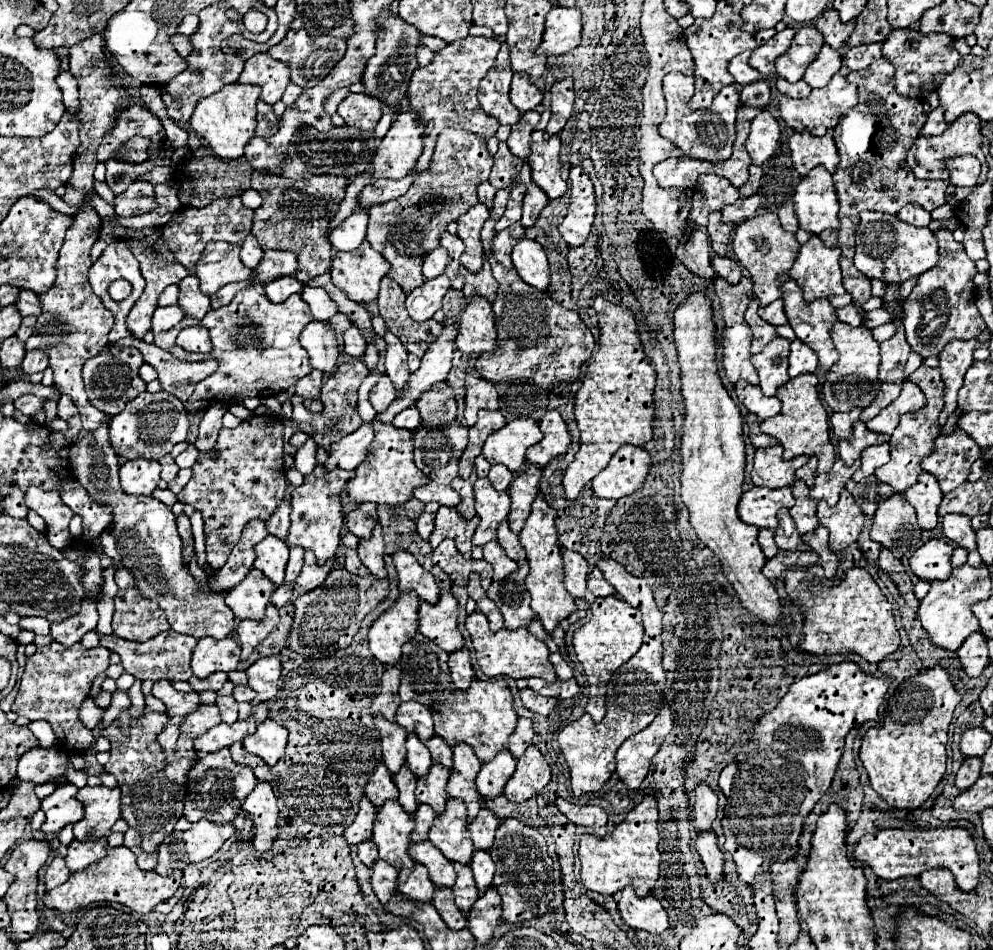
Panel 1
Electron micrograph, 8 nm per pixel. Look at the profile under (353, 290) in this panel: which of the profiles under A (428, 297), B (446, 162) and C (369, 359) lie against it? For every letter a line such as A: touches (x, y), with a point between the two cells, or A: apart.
A: apart
B: touches (380, 254)
C: apart

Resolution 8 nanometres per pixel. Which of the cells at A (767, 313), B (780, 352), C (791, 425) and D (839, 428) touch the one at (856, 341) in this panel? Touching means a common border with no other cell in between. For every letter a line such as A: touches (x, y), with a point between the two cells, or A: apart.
A: apart
B: apart
C: touches (822, 399)
D: touches (847, 410)

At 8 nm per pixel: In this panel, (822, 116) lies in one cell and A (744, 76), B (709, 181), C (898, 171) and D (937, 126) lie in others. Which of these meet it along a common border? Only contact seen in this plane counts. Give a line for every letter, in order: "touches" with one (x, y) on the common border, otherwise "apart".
A: apart
B: apart
C: touches (854, 105)
D: apart

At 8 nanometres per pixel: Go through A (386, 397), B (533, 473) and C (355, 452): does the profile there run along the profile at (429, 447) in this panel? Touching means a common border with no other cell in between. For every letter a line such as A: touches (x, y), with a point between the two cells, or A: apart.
A: apart
B: apart
C: apart

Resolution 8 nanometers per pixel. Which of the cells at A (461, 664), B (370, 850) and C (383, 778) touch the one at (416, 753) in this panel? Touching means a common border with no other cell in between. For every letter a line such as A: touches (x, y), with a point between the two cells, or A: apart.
A: apart
B: apart
C: apart

